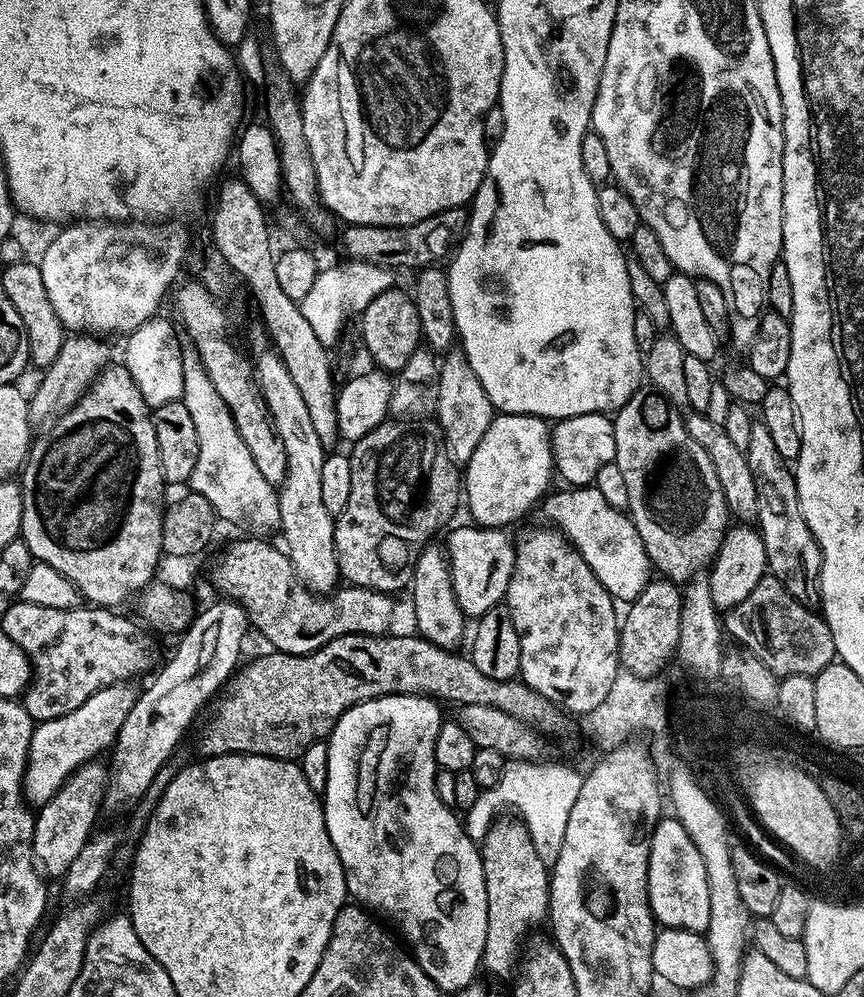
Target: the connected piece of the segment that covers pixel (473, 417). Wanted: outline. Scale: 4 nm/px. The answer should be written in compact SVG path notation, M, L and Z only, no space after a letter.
M451 349L439 365L439 388L434 416L446 450L456 463L468 462L495 415L496 411L489 400L489 395L486 394L486 390L482 390L482 384L474 374L473 368L459 349Z

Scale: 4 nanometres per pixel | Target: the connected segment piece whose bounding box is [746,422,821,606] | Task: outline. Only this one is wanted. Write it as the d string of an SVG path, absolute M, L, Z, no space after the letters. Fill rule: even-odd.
M763 422L753 423L750 430L750 446L746 453L754 486L757 487L757 516L754 524L766 546L768 572L798 602L812 606L820 599L820 547L802 518L802 506L798 502L798 490L793 469L778 454L770 430Z

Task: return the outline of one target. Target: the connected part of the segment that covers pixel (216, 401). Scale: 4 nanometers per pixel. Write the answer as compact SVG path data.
M184 338L182 350L183 394L181 400L198 431L199 452L197 465L188 486L202 494L221 520L248 520L258 530L276 529L281 525L280 499L277 489L262 477L248 446L244 444L231 411L218 394L208 376L195 344Z

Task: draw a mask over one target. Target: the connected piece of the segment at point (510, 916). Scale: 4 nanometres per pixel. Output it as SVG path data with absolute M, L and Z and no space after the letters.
M508 819L512 820L493 820L479 845L488 899L488 933L482 964L496 976L511 970L524 935L548 920L549 865L544 865L545 857L533 844L528 829L519 819Z

